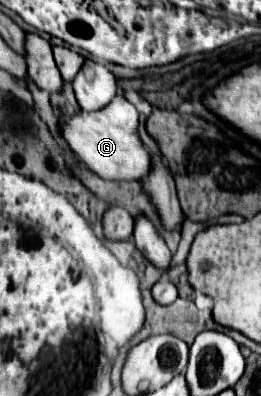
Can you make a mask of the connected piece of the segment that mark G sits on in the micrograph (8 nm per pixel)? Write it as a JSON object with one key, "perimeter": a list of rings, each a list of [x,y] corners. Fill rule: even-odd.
{"perimeter":[[[116,93],[104,109],[94,113],[82,113],[80,109],[72,117],[62,119],[62,137],[72,153],[102,179],[130,181],[140,179],[150,171],[150,153],[138,137],[138,111],[122,93]]]}

